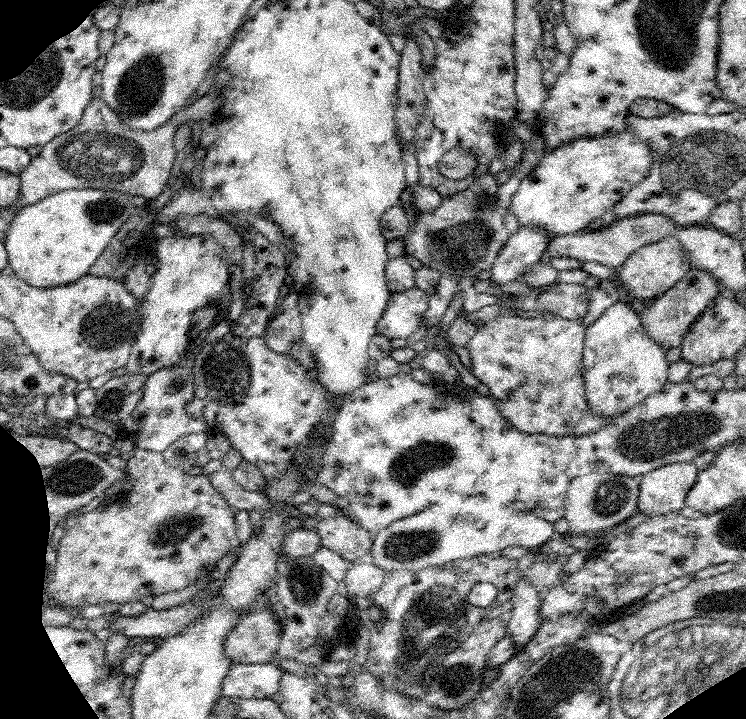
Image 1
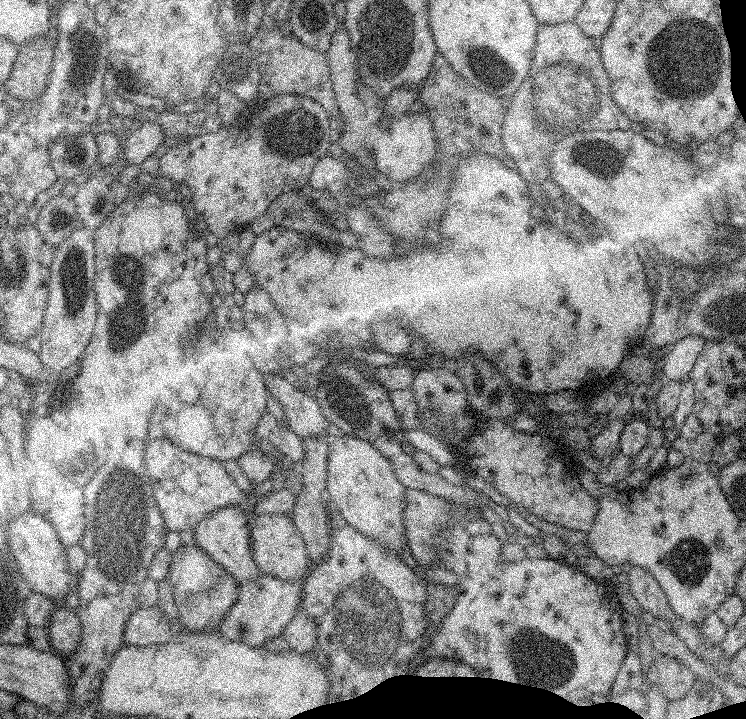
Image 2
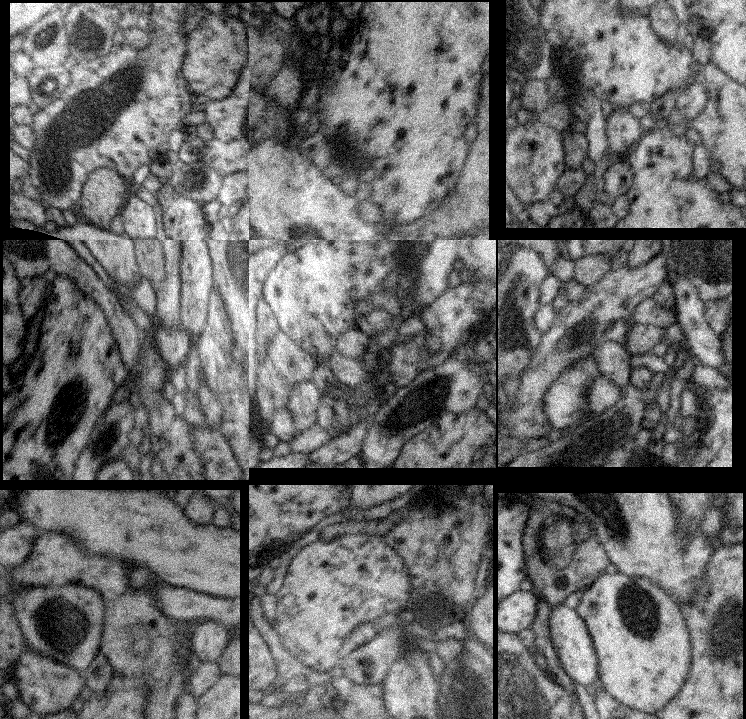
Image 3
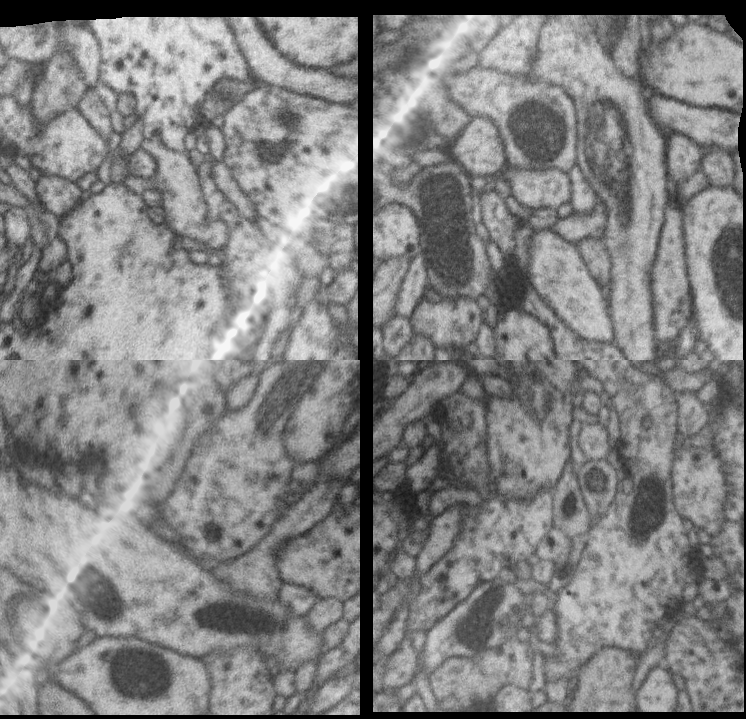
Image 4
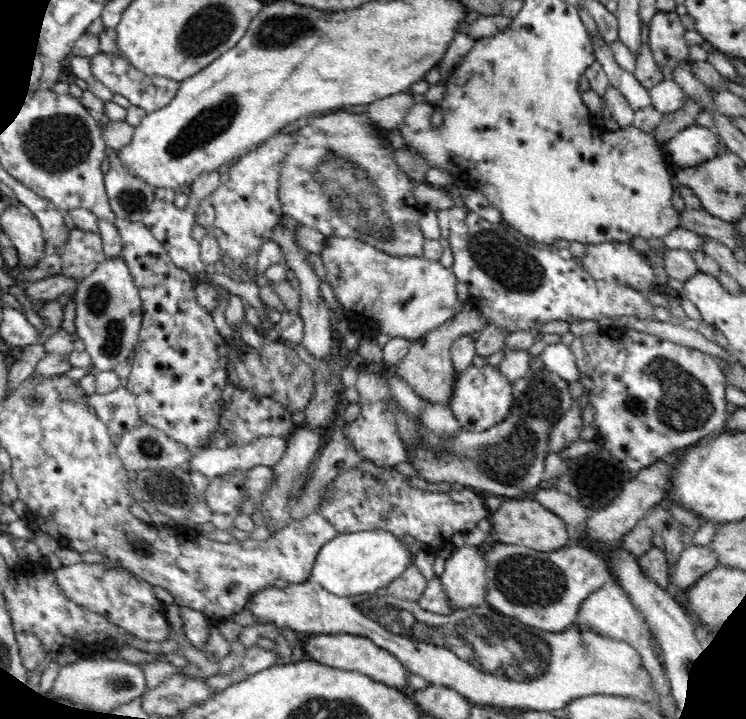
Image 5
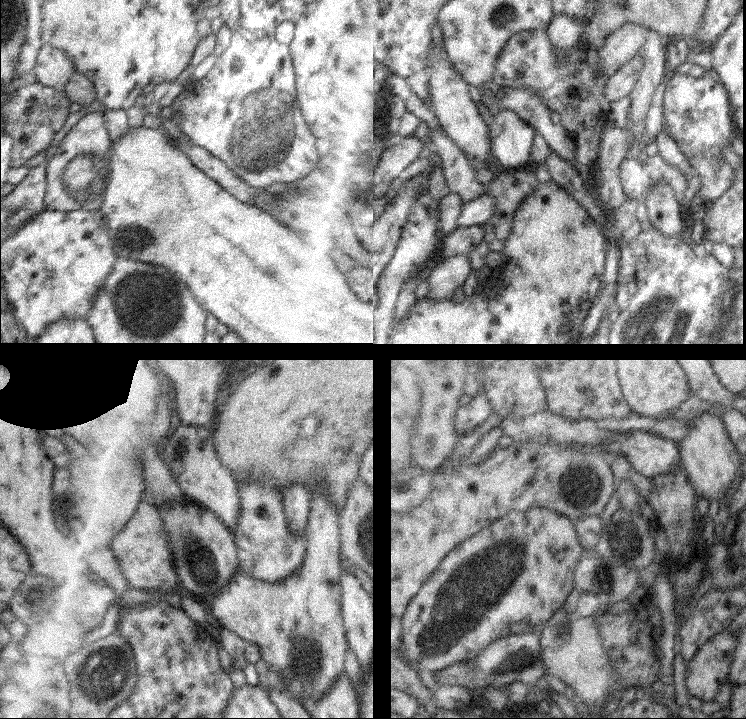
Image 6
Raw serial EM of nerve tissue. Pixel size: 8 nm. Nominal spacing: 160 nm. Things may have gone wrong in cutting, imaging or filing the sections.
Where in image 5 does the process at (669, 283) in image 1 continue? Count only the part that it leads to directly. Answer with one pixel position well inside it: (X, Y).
(526, 523)

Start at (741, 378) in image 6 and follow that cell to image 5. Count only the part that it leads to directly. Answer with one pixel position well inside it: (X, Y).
(350, 652)

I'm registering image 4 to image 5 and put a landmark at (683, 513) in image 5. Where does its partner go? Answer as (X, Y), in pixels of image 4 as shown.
(405, 52)

